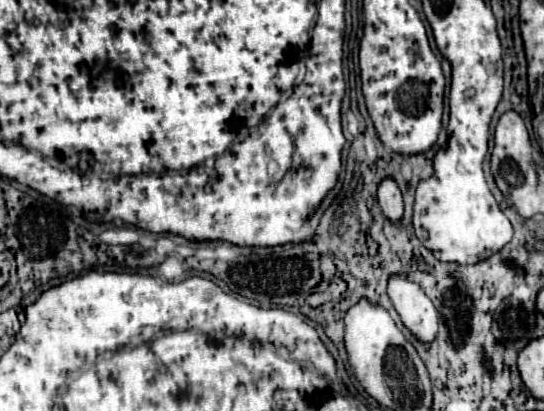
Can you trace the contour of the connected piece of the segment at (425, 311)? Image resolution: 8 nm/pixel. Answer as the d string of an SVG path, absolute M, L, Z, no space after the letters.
M392 276L388 282L388 296L402 320L402 324L424 344L434 342L438 332L438 312L422 288L406 276Z

